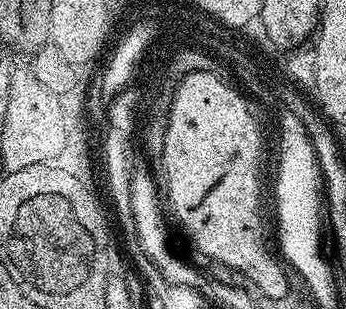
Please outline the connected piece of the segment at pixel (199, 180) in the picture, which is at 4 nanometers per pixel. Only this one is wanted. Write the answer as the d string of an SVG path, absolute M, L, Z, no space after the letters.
M192 72L178 82L178 90L174 89L172 93L173 101L167 134L164 135L160 169L161 172L166 172L165 196L166 193L170 196L170 205L174 208L187 239L195 245L193 248L197 252L208 255L213 261L224 263L244 275L255 290L289 290L291 278L283 262L270 254L270 249L262 238L262 209L258 206L258 167L263 164L264 159L257 154L258 139L254 134L254 125L248 123L240 103L232 99L232 95L224 91L212 76L201 76Z

